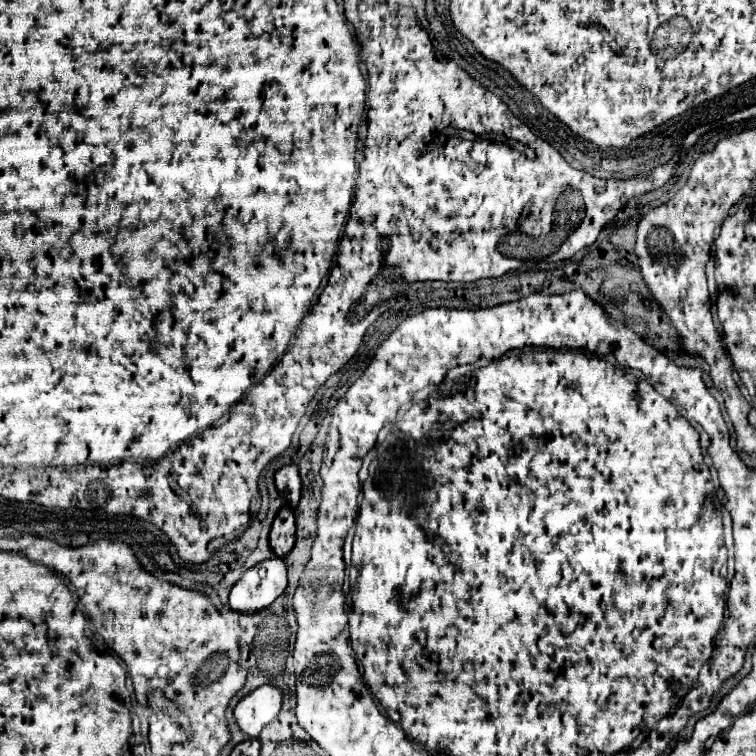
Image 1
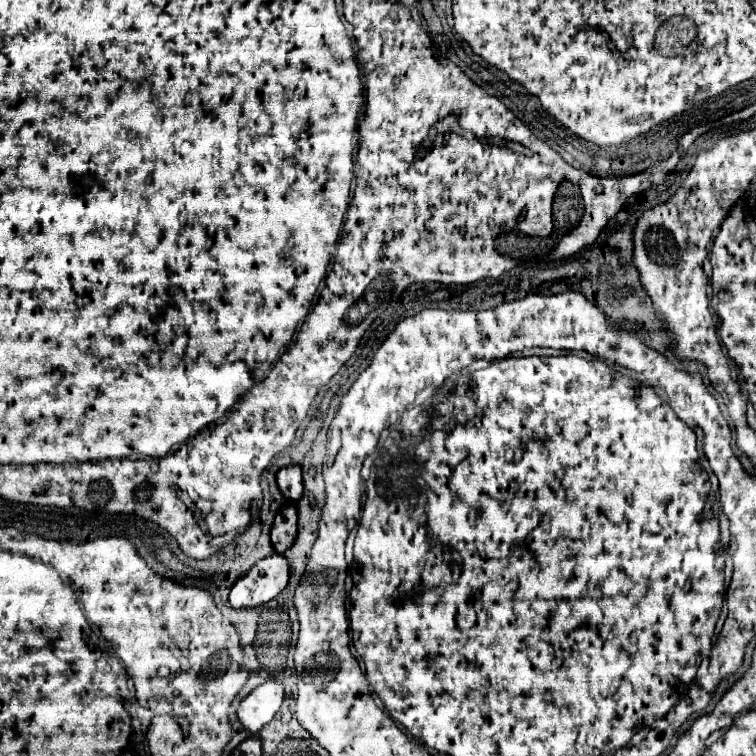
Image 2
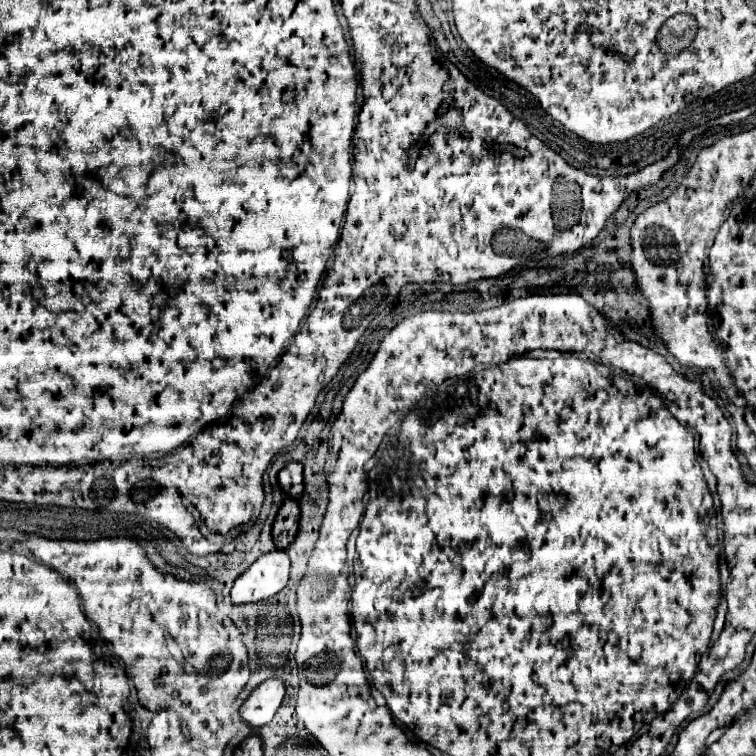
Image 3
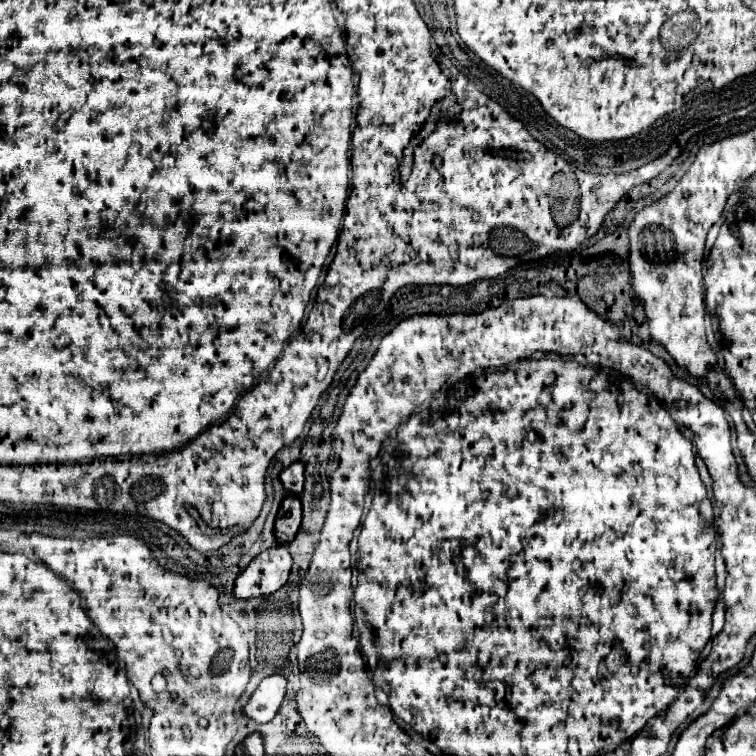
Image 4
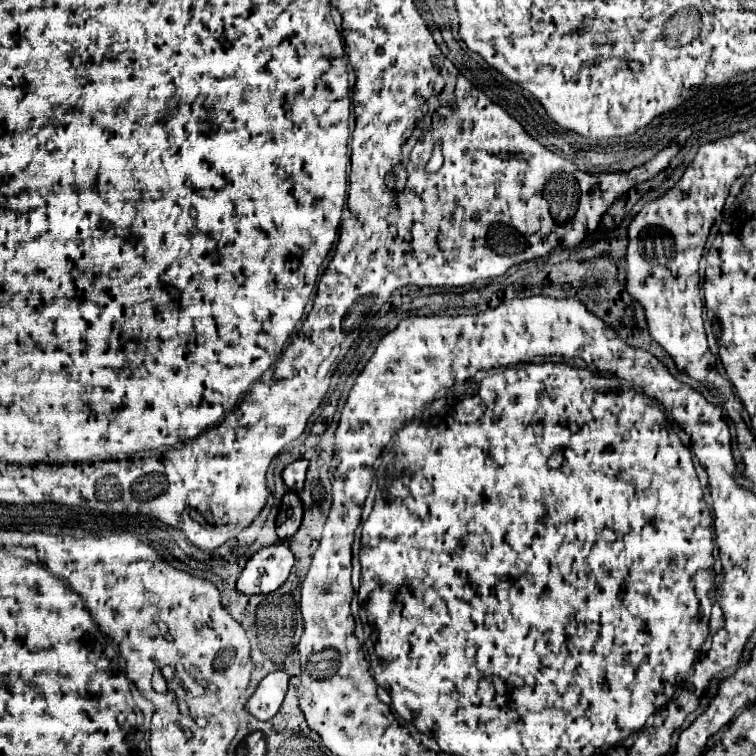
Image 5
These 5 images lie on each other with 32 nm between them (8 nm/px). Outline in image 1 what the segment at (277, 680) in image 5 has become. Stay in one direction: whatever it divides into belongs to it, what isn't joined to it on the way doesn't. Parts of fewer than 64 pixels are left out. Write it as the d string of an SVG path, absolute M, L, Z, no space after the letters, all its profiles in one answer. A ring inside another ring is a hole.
M264 684L236 704L234 718L246 738L258 738L260 730L278 716L280 706L282 690L274 684Z

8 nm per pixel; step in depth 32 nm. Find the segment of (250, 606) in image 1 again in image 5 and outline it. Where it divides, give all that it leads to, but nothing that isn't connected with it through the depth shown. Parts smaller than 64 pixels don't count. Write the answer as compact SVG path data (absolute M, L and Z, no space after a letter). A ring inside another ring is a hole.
M286 542L266 546L248 560L236 580L236 590L246 596L274 592L286 582L292 564L294 556Z

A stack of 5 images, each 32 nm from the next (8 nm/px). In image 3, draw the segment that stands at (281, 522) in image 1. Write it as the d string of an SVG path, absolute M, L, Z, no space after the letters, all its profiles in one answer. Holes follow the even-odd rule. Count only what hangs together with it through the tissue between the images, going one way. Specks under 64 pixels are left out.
M288 498L284 502L284 506L280 508L280 516L274 520L274 528L272 528L272 538L276 548L288 548L298 532L298 518L300 518L300 508L298 502Z

